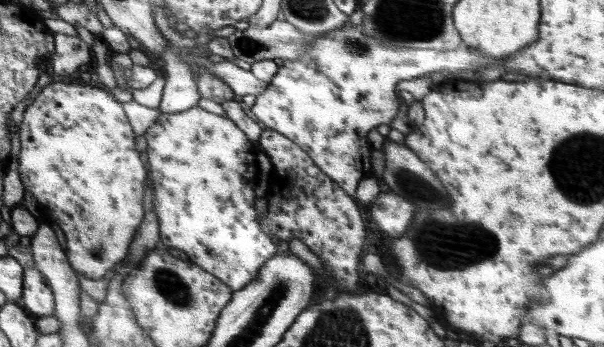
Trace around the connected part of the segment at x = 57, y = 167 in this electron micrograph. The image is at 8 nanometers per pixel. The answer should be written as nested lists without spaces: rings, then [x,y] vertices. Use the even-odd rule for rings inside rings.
[[[53,81],[46,85],[43,91],[32,101],[26,108],[24,120],[21,124],[21,154],[20,154],[20,174],[27,188],[40,205],[52,212],[55,219],[58,220],[60,228],[67,238],[67,253],[69,254],[72,266],[77,270],[78,274],[84,274],[88,279],[98,281],[111,275],[112,270],[120,264],[122,260],[128,258],[131,253],[132,239],[136,234],[138,225],[141,225],[144,218],[144,206],[142,206],[142,198],[144,198],[144,180],[146,180],[146,166],[140,160],[140,154],[136,150],[136,136],[132,132],[132,123],[124,108],[123,102],[115,98],[112,93],[108,93],[105,89],[93,86],[84,81],[79,84],[74,82]]]

